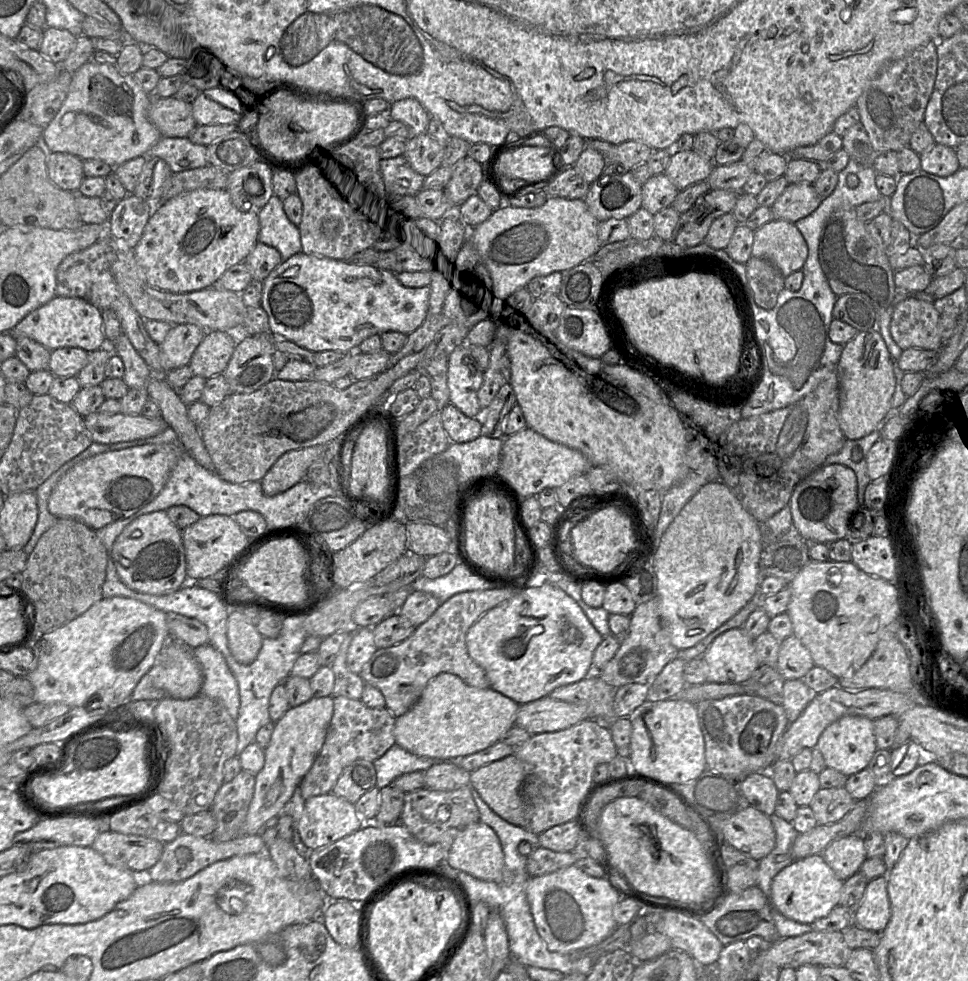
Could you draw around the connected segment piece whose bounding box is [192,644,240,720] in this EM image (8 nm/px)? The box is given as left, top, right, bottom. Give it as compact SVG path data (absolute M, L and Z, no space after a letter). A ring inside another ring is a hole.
M210 644L192 649L192 653L203 675L200 695L220 700L231 717L236 720L240 707L239 688L224 657Z

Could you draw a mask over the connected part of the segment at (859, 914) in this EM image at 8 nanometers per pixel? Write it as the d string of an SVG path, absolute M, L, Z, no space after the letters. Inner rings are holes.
M886 876L870 880L853 914L853 923L865 930L881 933L886 928L890 917L891 906Z

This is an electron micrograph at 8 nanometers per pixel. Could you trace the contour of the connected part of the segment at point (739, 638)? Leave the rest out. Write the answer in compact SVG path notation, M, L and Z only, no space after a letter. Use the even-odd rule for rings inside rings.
M734 628L716 637L703 654L708 665L707 682L743 683L760 666L755 642L743 630Z

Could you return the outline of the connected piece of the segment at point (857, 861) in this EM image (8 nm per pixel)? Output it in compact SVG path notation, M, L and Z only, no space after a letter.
M852 834L829 844L821 855L842 881L858 872L867 859L863 837Z

